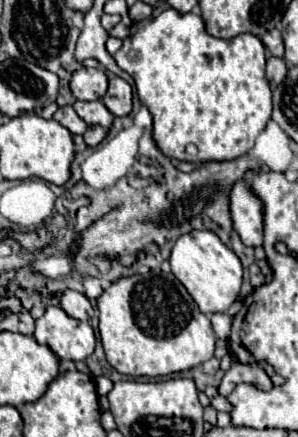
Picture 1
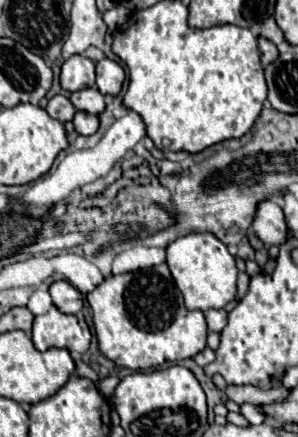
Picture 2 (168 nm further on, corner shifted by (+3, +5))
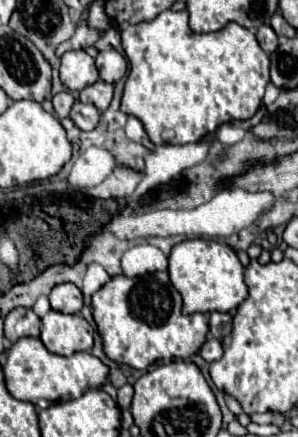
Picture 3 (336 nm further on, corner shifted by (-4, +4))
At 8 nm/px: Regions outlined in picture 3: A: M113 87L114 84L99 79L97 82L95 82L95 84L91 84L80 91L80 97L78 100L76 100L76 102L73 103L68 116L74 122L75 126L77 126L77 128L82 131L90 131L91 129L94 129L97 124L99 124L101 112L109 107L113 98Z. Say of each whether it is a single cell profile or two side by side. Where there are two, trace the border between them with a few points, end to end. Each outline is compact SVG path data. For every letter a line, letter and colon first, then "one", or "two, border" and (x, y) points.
A: two, border (78, 100), (91, 103), (100, 112)

